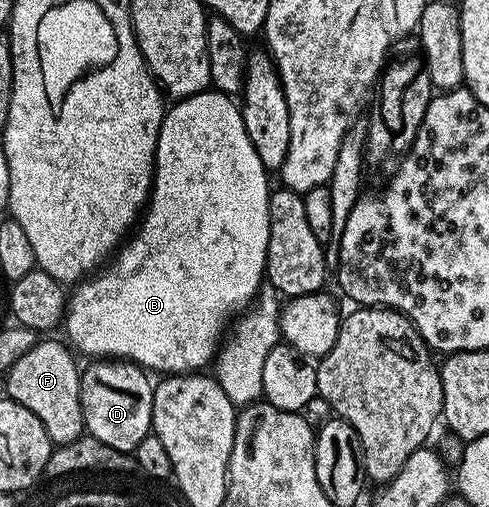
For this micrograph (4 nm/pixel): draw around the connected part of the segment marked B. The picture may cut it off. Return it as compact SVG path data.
M208 89L188 99L172 102L166 108L163 124L157 137L155 177L151 180L151 194L133 234L116 250L113 258L102 270L92 274L86 281L80 282L70 292L65 316L65 328L67 327L67 335L71 338L69 340L70 346L80 356L83 354L91 355L87 357L126 359L138 363L140 367L151 373L163 371L159 373L181 375L202 372L206 368L203 366L206 363L208 366L214 360L221 346L221 336L228 330L229 324L232 322L231 315L236 314L235 316L238 316L240 313L246 312L252 306L260 287L264 286L265 283L267 246L269 245L269 205L267 204L269 186L267 187L267 175L269 175L268 168L263 166L261 157L257 157L257 149L253 149L253 141L249 141L249 133L245 129L240 104L232 96L222 95L220 91Z

